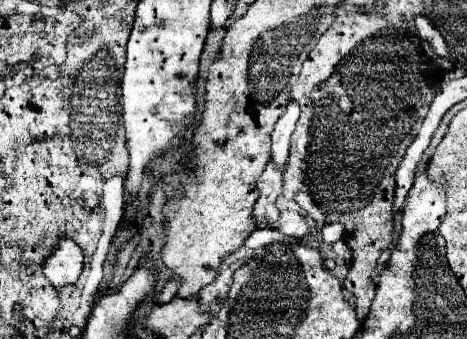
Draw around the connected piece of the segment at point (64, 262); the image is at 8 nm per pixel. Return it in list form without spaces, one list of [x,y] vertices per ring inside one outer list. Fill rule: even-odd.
[[[61,238],[55,252],[43,264],[43,272],[55,288],[75,284],[79,280],[81,270],[83,270],[83,252],[69,238]]]

